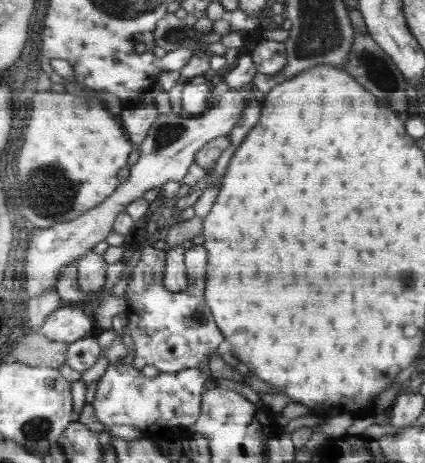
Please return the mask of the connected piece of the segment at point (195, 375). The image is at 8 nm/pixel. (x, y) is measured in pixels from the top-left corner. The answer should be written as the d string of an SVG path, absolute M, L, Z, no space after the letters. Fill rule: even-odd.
M198 368L160 373L156 378L146 378L138 370L107 370L98 380L91 405L107 430L112 426L132 426L139 428L153 440L185 439L194 432L194 423L201 411L201 393L207 378Z

